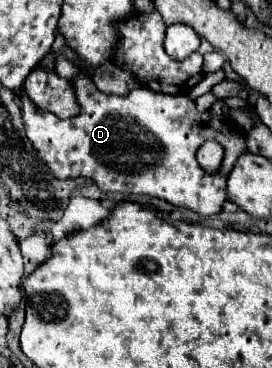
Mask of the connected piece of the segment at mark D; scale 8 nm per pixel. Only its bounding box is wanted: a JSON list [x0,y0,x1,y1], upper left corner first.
[21,74,247,216]

